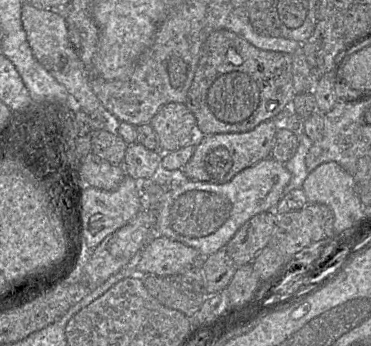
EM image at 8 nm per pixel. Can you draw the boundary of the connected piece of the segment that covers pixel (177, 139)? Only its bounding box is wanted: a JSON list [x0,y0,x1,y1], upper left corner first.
[149,103,199,154]

